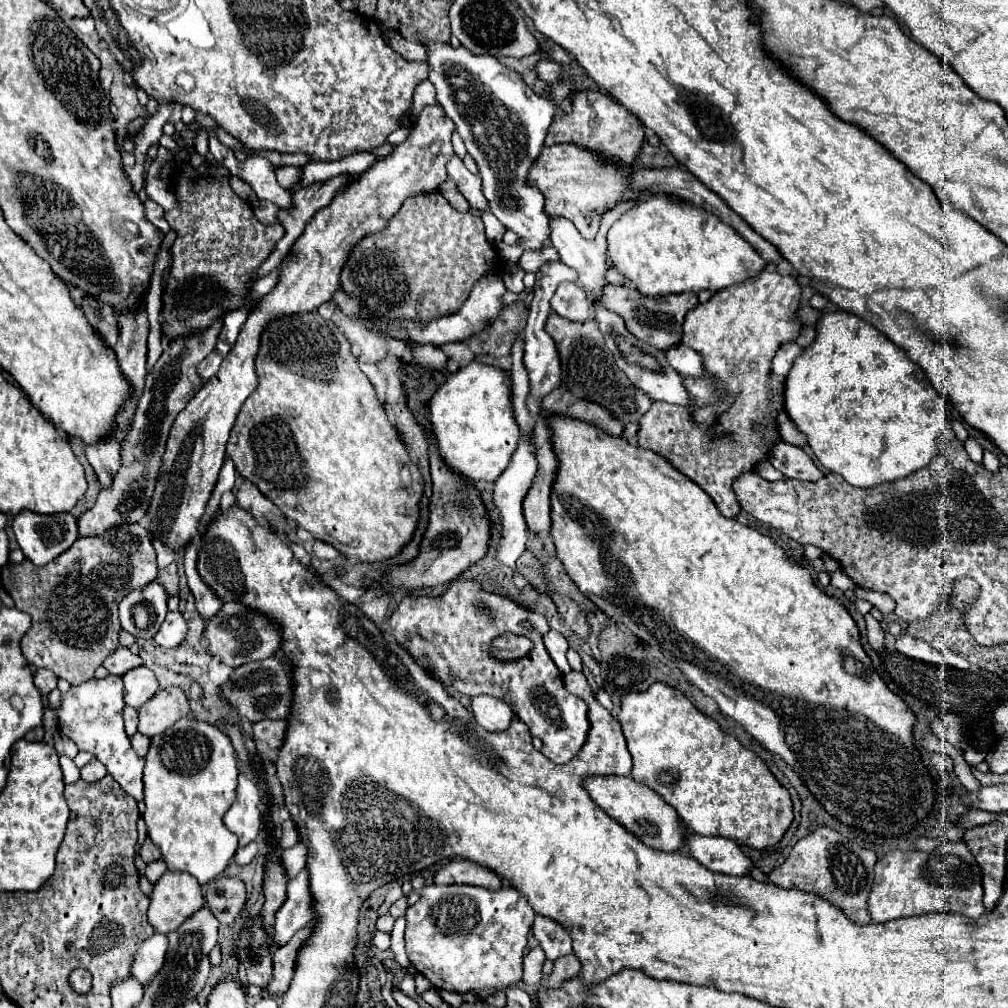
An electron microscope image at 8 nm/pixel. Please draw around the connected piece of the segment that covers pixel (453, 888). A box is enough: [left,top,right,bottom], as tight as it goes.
[405,883,533,993]

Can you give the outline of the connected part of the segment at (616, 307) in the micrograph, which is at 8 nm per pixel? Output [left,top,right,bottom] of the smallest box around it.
[599,285,697,351]

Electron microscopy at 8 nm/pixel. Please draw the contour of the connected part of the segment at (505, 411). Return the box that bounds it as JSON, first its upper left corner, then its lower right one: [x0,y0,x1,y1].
[429,361,519,483]

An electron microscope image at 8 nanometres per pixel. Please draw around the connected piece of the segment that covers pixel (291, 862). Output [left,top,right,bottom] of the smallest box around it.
[281,843,305,879]

